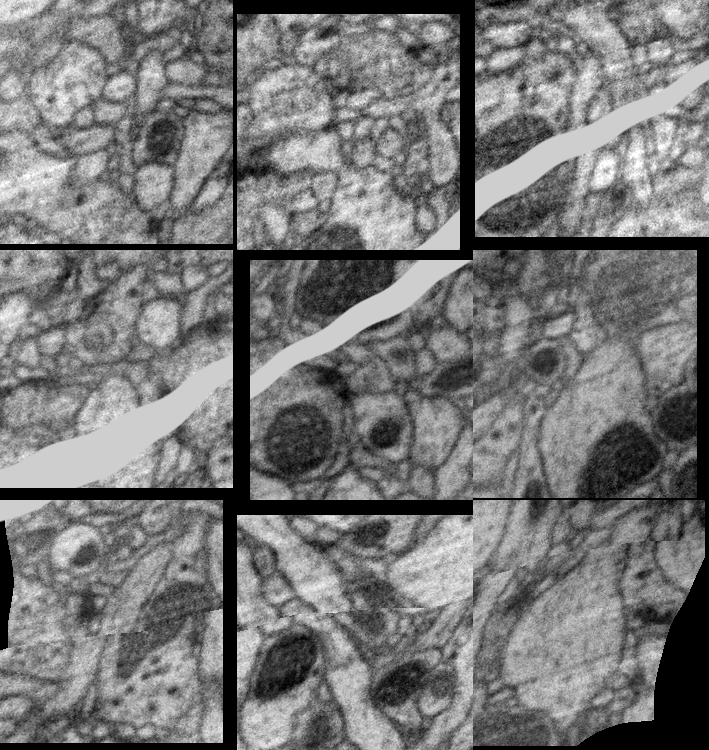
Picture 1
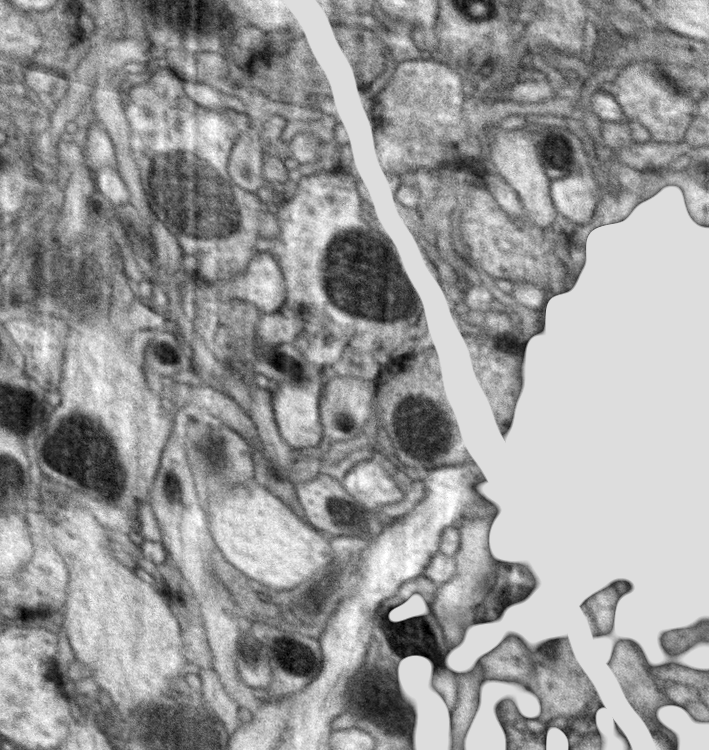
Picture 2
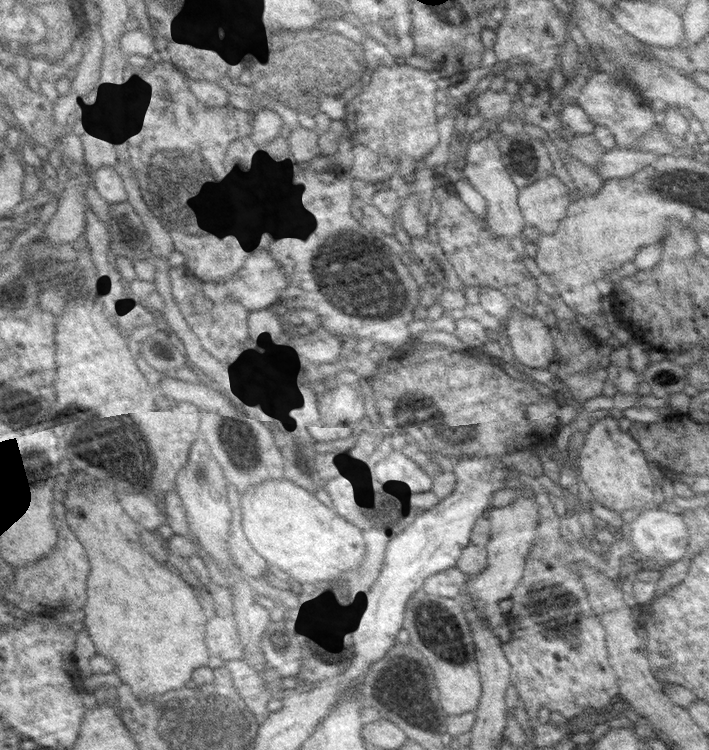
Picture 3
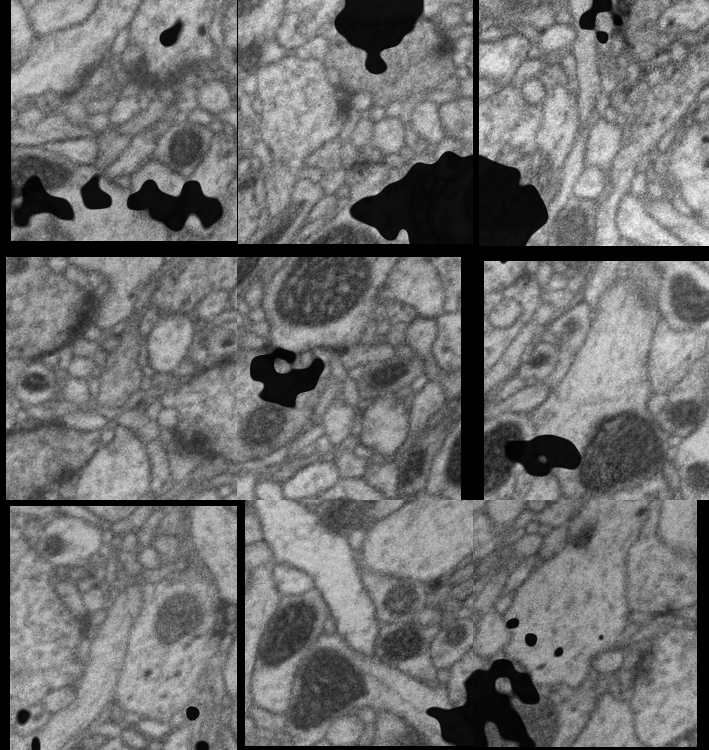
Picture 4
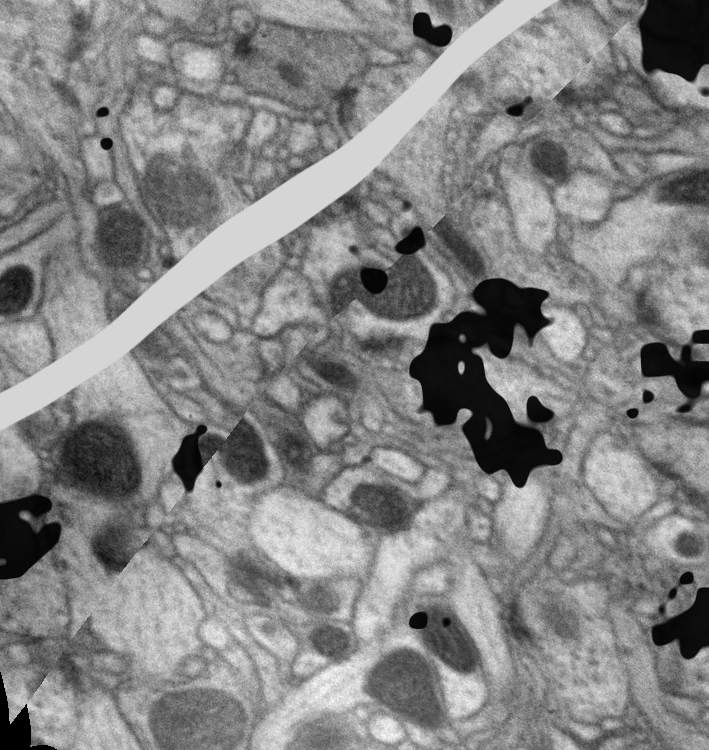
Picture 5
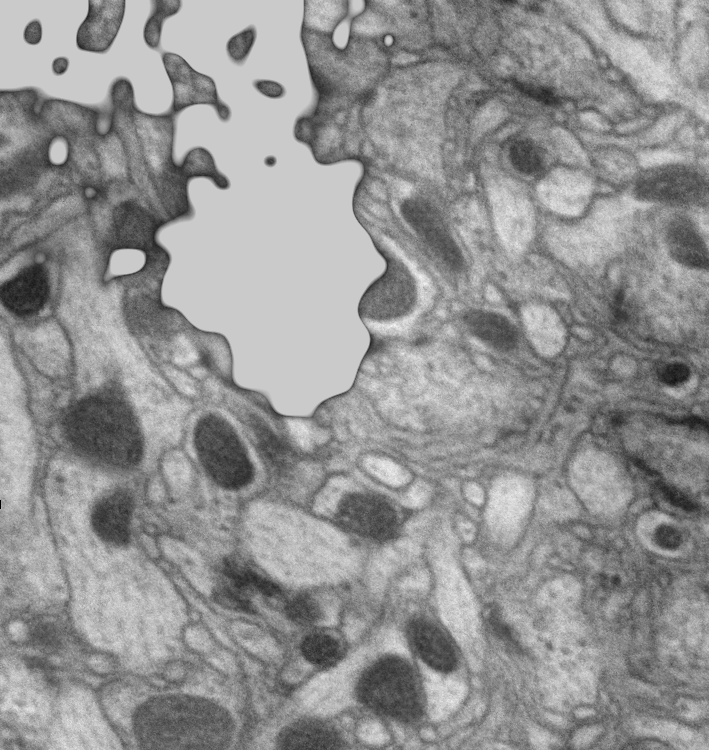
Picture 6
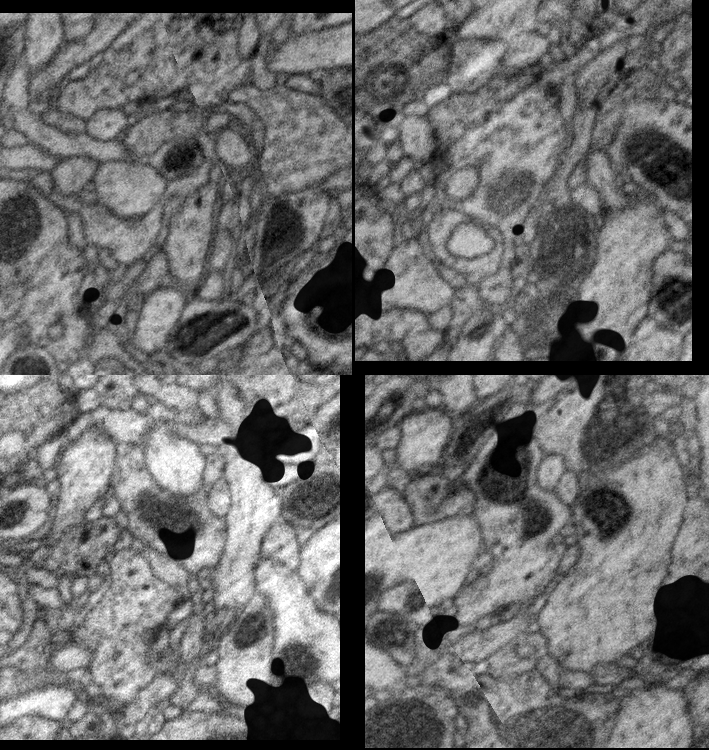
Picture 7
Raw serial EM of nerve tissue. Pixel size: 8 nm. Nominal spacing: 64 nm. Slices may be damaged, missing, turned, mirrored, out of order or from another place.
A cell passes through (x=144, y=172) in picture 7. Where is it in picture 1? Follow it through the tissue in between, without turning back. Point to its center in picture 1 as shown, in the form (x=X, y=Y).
(x=154, y=181)

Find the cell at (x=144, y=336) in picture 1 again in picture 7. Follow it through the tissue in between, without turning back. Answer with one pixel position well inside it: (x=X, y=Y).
(x=162, y=307)

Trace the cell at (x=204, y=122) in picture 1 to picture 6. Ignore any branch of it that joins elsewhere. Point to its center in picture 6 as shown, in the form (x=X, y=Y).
(x=512, y=213)

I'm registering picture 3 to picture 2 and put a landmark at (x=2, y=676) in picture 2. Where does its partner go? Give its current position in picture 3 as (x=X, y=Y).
(x=22, y=673)

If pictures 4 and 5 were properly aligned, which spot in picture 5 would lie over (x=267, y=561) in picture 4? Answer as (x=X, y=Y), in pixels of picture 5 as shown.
(x=463, y=560)

